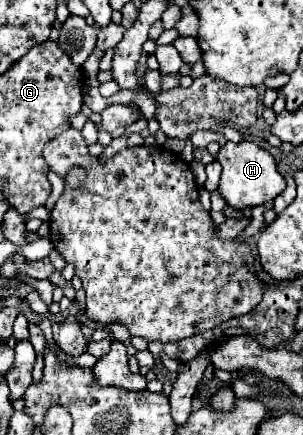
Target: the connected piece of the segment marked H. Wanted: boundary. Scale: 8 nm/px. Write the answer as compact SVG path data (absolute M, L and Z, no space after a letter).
M240 141L240 143L226 143L222 145L216 161L222 165L222 179L220 179L220 193L228 205L234 209L242 207L256 207L274 199L278 193L284 191L284 177L280 175L274 157L256 145L254 141Z

